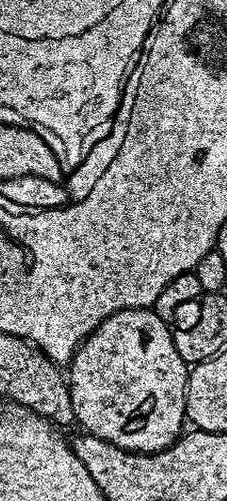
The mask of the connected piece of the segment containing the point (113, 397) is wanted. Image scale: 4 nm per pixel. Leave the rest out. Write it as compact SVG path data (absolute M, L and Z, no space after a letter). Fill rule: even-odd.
M153 308L125 309L100 323L96 331L92 331L89 337L78 346L68 366L68 384L70 386L70 398L72 399L72 411L74 420L85 432L96 435L108 443L116 443L116 447L131 449L137 453L155 453L161 449L167 449L173 441L177 441L183 432L186 420L186 378L188 376L188 362L180 359L180 351L176 351L174 334L171 326L160 315L156 315Z

